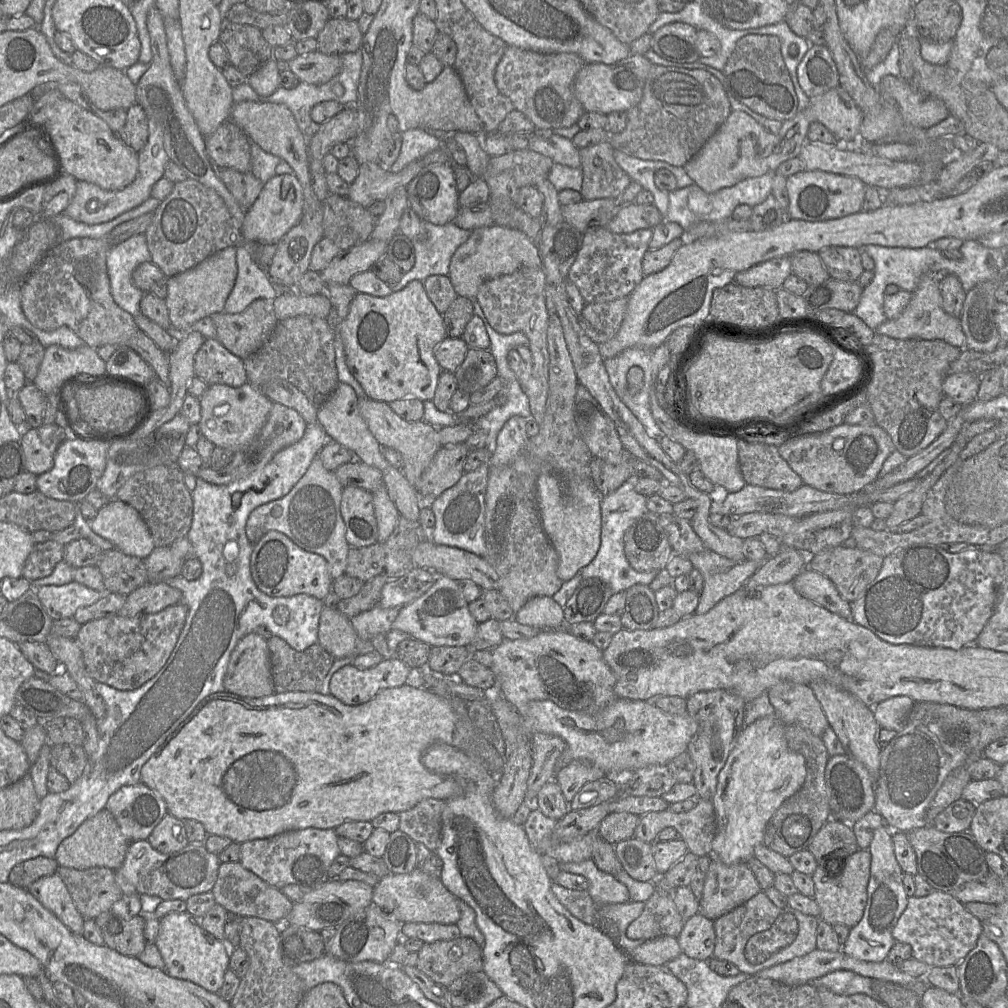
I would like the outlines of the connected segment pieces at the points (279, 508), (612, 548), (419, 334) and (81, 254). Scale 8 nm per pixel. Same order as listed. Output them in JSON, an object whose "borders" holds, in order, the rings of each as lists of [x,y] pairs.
{"borders":[[[[316,456],[303,477],[292,490],[282,498],[255,508],[246,522],[246,535],[254,545],[267,532],[279,531],[307,552],[315,553],[328,562],[333,580],[345,574],[350,549],[345,538],[345,523],[341,516],[340,504],[343,486],[334,472],[327,470]]],[[[629,480],[623,483],[613,493],[602,496],[601,508],[601,544],[596,557],[584,568],[580,570],[572,579],[563,582],[559,591],[552,599],[562,608],[566,605],[581,580],[597,578],[606,583],[612,594],[625,591],[635,584],[649,585],[658,572],[638,572],[629,564],[624,552],[624,535],[629,527],[643,514],[648,512],[647,497],[637,493],[634,489],[634,481]]],[[[413,280],[402,290],[393,291],[385,297],[356,293],[347,316],[339,325],[338,333],[344,346],[347,366],[367,397],[386,403],[407,397],[422,401],[433,399],[442,372],[434,350],[447,335],[443,315],[429,299],[422,281]]],[[[154,212],[141,215],[115,227],[110,233],[99,238],[73,238],[62,241],[51,248],[21,283],[21,306],[26,318],[35,327],[52,331],[61,326],[69,327],[86,345],[98,349],[104,345],[127,347],[128,338],[138,331],[134,317],[121,309],[113,300],[107,272],[107,254],[116,245],[128,238],[144,234],[151,224]]]]}

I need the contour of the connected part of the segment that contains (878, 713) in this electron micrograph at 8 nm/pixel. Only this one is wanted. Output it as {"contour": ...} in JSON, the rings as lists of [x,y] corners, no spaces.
{"contour":[[[894,696],[873,707],[873,715],[881,728],[901,731],[907,724],[915,701],[908,696]]]}

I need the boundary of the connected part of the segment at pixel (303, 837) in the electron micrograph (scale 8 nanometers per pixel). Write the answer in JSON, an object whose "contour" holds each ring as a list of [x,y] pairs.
{"contour":[[[305,828],[240,844],[240,863],[267,884],[282,888],[288,884],[315,888],[328,880],[328,869],[341,854],[333,828]]]}

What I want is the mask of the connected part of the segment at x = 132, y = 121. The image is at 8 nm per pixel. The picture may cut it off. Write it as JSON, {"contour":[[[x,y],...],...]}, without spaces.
{"contour":[[[135,103],[126,110],[126,122],[117,133],[119,139],[130,149],[139,152],[147,143],[148,119],[143,108]]]}

